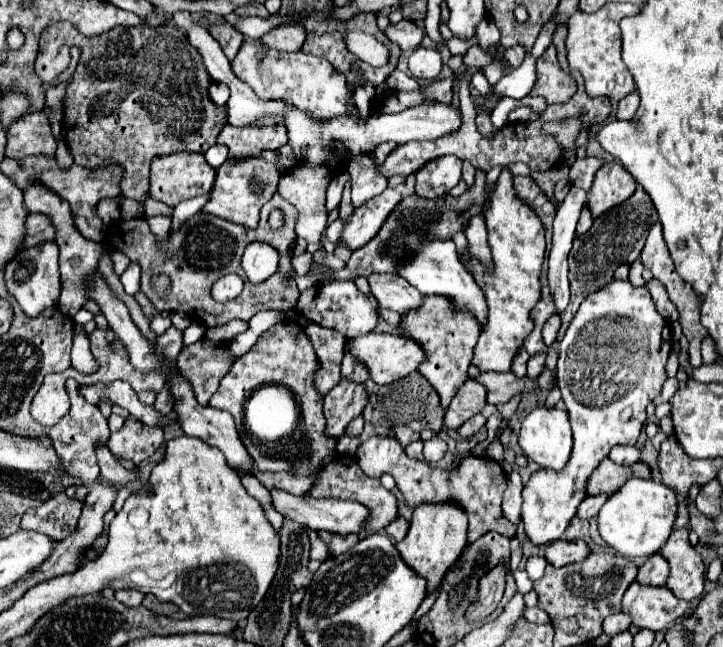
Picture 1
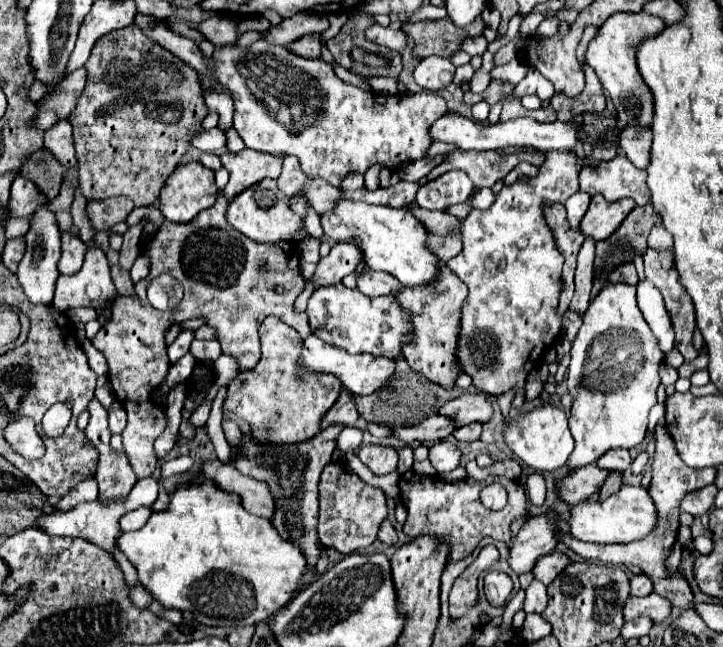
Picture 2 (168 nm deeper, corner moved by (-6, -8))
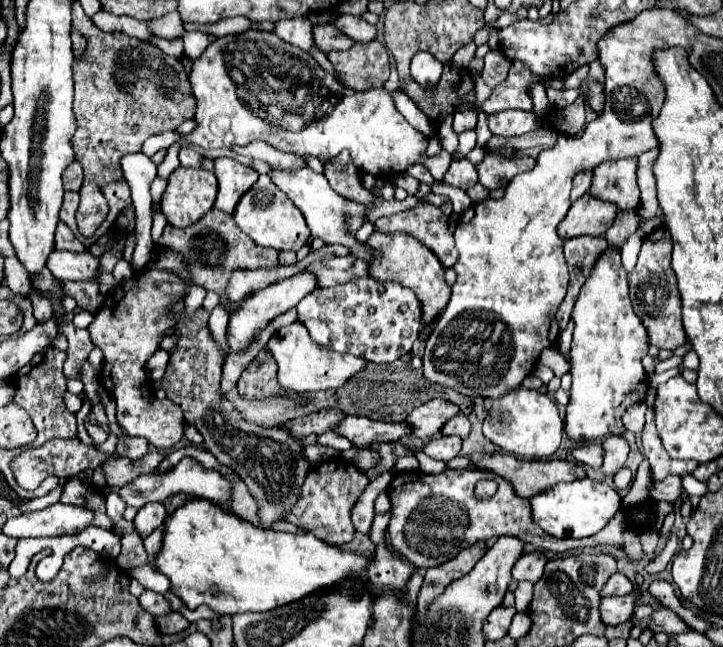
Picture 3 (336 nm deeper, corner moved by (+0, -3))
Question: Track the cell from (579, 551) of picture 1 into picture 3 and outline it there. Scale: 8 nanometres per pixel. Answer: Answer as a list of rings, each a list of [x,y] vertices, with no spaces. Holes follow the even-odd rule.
[[[537,550],[535,552],[527,552],[515,562],[513,578],[515,580],[529,580],[531,584],[535,584],[543,574],[545,562],[547,562],[547,558],[543,556],[543,552],[537,552]]]

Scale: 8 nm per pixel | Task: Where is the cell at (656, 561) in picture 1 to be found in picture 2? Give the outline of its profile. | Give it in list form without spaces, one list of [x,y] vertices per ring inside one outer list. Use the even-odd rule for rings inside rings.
[[[635,575],[631,579],[631,595],[643,597],[643,595],[649,595],[651,591],[653,591],[653,583],[651,579],[647,579],[647,575]]]

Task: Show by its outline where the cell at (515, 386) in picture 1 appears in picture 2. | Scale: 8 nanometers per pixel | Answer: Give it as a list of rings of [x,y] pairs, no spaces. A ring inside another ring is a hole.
[[[465,393],[453,401],[447,401],[441,405],[439,415],[449,417],[455,427],[463,427],[469,423],[485,423],[493,415],[493,407],[487,401],[487,395],[475,395],[475,393]]]

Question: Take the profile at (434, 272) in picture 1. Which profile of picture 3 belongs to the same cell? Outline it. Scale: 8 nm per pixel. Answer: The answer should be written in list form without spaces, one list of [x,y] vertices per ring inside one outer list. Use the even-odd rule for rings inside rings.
[[[307,166],[303,170],[299,170],[299,172],[295,172],[295,174],[273,170],[271,180],[303,212],[303,216],[307,220],[307,226],[309,226],[313,238],[321,238],[327,244],[331,244],[331,242],[343,244],[343,246],[347,246],[351,250],[351,256],[357,256],[357,258],[361,258],[365,262],[371,262],[373,260],[373,248],[367,242],[359,242],[355,238],[357,230],[367,222],[367,206],[357,204],[357,202],[353,202],[353,200],[337,194],[329,186],[329,182],[327,182],[327,178],[323,174],[317,174],[311,168],[307,168]]]

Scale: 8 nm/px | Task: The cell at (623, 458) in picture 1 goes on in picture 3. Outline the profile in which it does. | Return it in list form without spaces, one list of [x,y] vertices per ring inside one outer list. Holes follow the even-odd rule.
[[[587,442],[587,444],[583,444],[583,448],[577,446],[571,454],[577,462],[583,462],[583,464],[593,466],[593,468],[599,468],[603,462],[603,456],[605,456],[603,446],[599,442]]]

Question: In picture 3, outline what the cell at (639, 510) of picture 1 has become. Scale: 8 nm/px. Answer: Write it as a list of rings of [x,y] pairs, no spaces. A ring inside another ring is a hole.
[[[591,478],[561,482],[553,486],[545,494],[537,494],[531,498],[531,514],[533,520],[555,538],[587,538],[597,534],[609,524],[609,520],[621,510],[621,496],[615,486],[605,482],[595,482]]]

